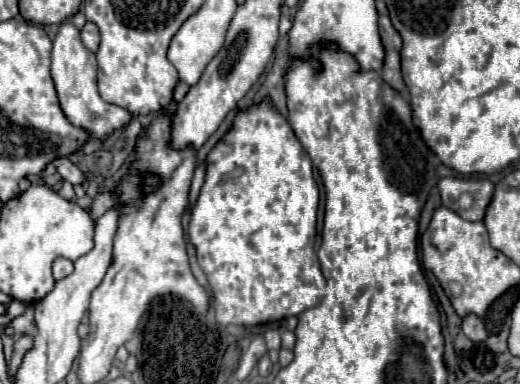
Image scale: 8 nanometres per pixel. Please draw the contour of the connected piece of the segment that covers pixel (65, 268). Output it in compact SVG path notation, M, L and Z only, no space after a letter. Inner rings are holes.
M58 258L58 260L54 262L54 278L56 278L56 280L62 280L62 278L66 278L66 276L68 276L72 270L74 270L74 264L72 264L70 260Z

